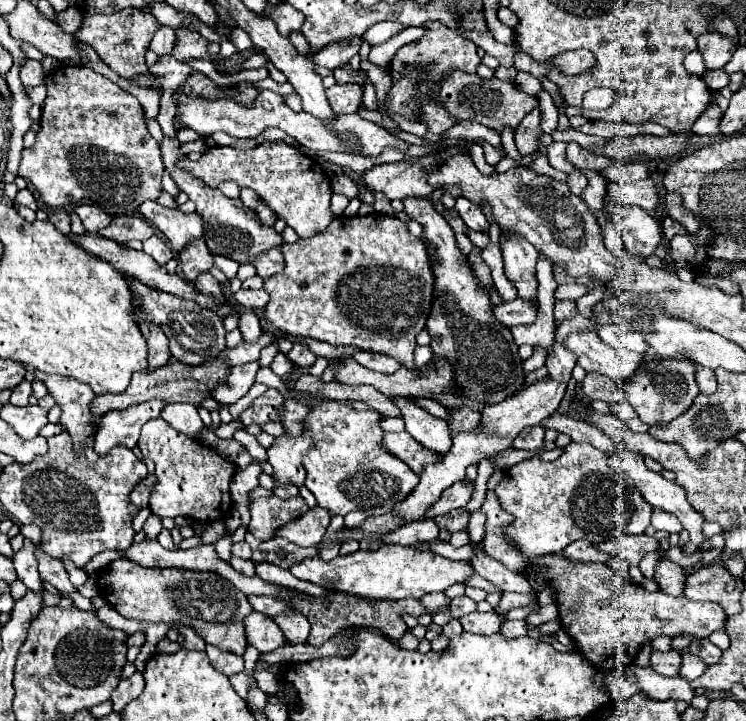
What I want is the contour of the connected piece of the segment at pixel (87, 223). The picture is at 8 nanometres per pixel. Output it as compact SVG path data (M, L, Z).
M86 203L76 205L74 213L80 217L80 221L88 233L98 233L102 227L106 227L110 223L108 215L96 205L86 205Z

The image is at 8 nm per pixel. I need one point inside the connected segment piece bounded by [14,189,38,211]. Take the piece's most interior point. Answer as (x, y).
(24, 197)

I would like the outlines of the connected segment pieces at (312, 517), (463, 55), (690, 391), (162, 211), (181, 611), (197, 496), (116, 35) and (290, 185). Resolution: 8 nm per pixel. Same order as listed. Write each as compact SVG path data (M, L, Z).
M314 507L308 509L302 517L278 527L276 535L292 541L298 547L312 547L320 543L328 523L330 523L330 511L326 511L324 507Z
M426 23L426 27L430 29L418 43L410 43L400 47L400 51L394 55L391 61L391 76L393 79L400 79L404 70L404 63L416 63L422 69L422 79L434 79L440 81L440 77L444 73L448 73L448 69L460 69L466 73L476 73L478 65L480 65L480 57L476 53L476 45L460 35L456 35L450 27L446 25L438 25L438 23Z
M678 359L646 361L646 367L638 371L638 379L634 379L634 383L624 385L624 393L644 423L666 425L672 419L686 413L700 395L698 385L694 381L694 371L696 367L690 361L678 361Z
M144 201L140 205L140 213L154 223L170 241L174 251L182 251L188 243L200 239L204 235L204 219L198 213L182 213L178 207L162 207L156 201Z
M116 559L100 571L98 589L100 595L104 595L106 601L126 619L146 623L182 623L192 627L206 643L234 655L244 655L246 633L242 621L252 613L252 607L242 591L232 583L226 583L226 579L218 579L218 575L200 575L196 571L174 567L148 569L128 559Z
M162 417L150 419L150 423L146 423L142 427L138 447L140 447L142 455L146 459L152 459L154 465L156 465L156 471L154 471L156 473L156 483L154 483L152 493L150 493L150 511L154 515L158 515L158 517L186 515L186 517L196 519L196 521L216 521L216 519L224 517L224 499L230 493L228 485L230 485L232 475L236 471L236 467L234 467L234 463L230 459L218 455L212 447L208 447L208 445L204 445L204 443L196 441L196 439L190 439L184 433L176 431Z
M128 7L118 11L116 15L104 15L104 13L86 13L82 17L82 25L76 31L76 39L80 39L82 43L90 45L100 59L112 69L116 71L120 77L128 77L132 79L134 75L146 73L146 61L144 61L144 53L154 37L154 33L158 31L158 24L156 17L152 11L146 9L136 9Z
M264 141L254 149L236 149L236 147L214 145L206 153L202 153L202 157L198 161L190 161L188 157L180 159L178 167L182 167L186 173L194 175L196 179L202 179L208 187L218 187L222 181L234 181L240 187L254 189L256 195L276 213L276 217L284 219L288 223L288 227L292 227L298 233L298 237L314 237L314 235L322 233L334 219L334 215L330 211L332 189L330 189L330 179L328 179L326 171L322 169L320 163L312 161L308 155L304 155L302 151L298 151L296 147L292 147L284 141Z

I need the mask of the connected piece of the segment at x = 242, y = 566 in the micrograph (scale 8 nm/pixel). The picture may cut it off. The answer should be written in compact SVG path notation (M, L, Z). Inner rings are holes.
M230 557L230 565L232 565L238 573L242 573L242 575L248 577L256 575L256 573L254 573L254 563L252 563L252 561L244 561L244 559L240 559L240 557Z

